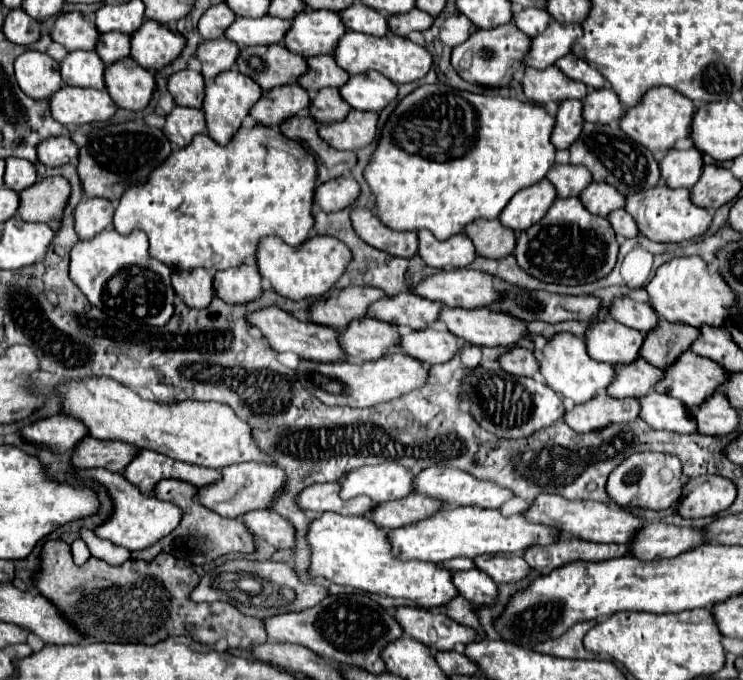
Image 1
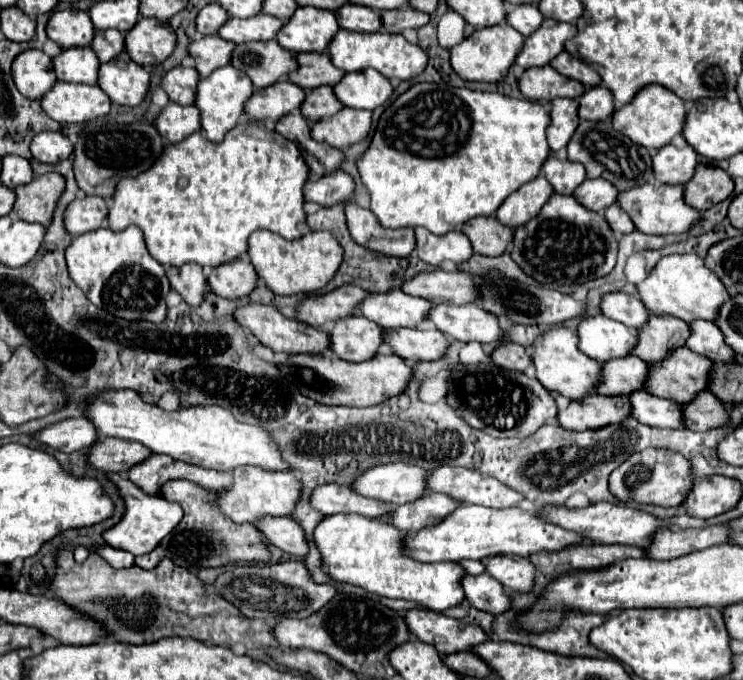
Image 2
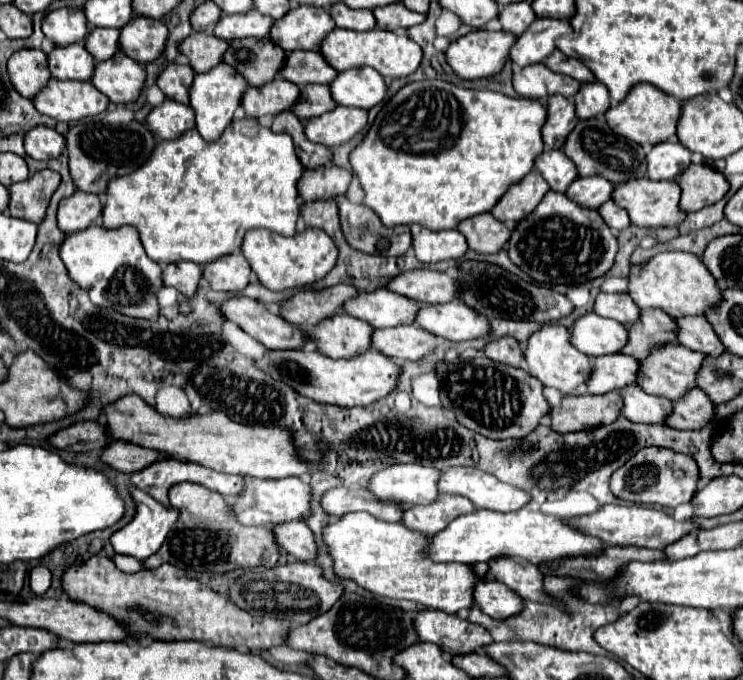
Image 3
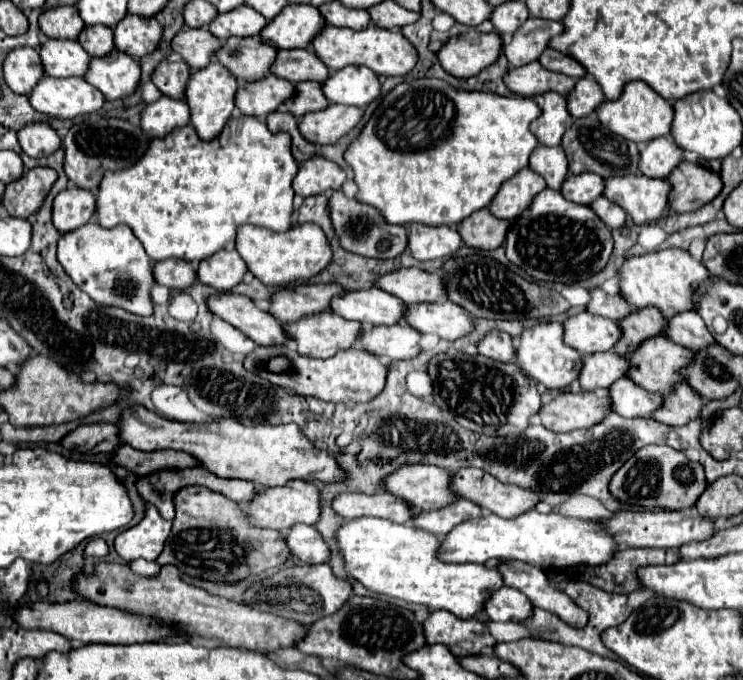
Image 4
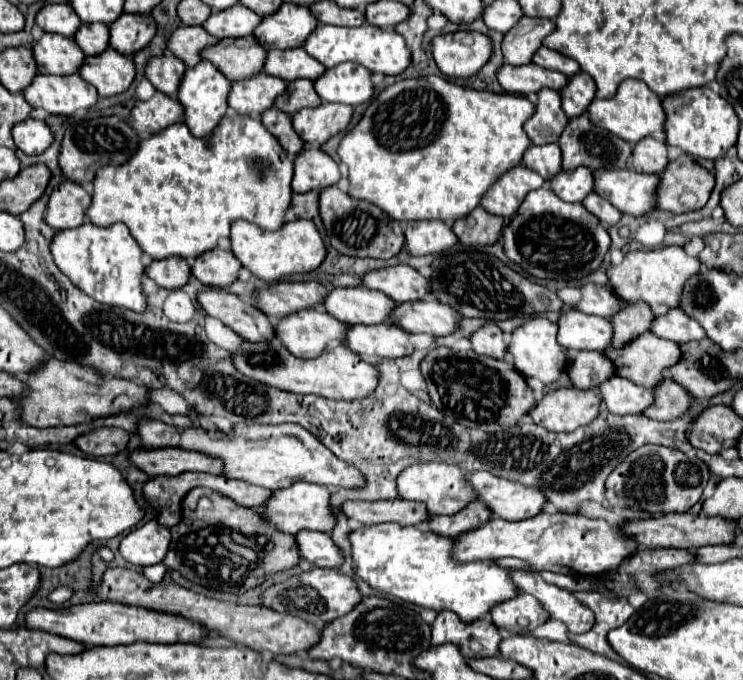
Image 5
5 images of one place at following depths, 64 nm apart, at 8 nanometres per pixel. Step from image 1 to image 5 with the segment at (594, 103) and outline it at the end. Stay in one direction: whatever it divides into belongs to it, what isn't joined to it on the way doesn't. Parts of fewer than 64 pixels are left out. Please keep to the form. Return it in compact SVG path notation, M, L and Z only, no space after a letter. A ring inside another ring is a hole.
M580 72L574 78L570 78L566 88L562 90L562 108L568 118L574 118L584 114L594 98L596 98L594 80L586 72Z

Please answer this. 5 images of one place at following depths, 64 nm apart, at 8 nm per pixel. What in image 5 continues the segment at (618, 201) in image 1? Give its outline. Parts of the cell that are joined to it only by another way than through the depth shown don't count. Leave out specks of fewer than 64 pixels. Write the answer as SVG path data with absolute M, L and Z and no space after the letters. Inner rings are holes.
M580 168L580 170L564 170L550 182L552 190L566 202L582 202L590 192L594 192L594 174L592 170Z

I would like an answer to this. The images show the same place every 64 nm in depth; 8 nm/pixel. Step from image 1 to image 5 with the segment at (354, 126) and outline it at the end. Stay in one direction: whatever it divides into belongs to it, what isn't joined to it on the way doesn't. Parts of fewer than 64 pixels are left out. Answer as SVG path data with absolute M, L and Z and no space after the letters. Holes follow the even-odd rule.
M322 104L318 108L300 110L292 116L294 130L306 144L324 144L332 136L344 132L352 122L354 106L342 104Z

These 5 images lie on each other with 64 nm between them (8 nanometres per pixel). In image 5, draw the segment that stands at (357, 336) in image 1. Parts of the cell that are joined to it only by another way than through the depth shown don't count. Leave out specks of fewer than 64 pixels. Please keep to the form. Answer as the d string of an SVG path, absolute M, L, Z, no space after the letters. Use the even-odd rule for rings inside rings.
M308 308L276 322L278 340L298 358L322 356L332 344L346 344L350 324L336 320L324 308Z

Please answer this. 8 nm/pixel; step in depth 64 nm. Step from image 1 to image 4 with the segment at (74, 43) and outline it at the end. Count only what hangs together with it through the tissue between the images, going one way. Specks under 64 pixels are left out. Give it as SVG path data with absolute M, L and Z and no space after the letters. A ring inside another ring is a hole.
M58 6L40 16L40 30L52 40L78 40L84 28L76 6Z

